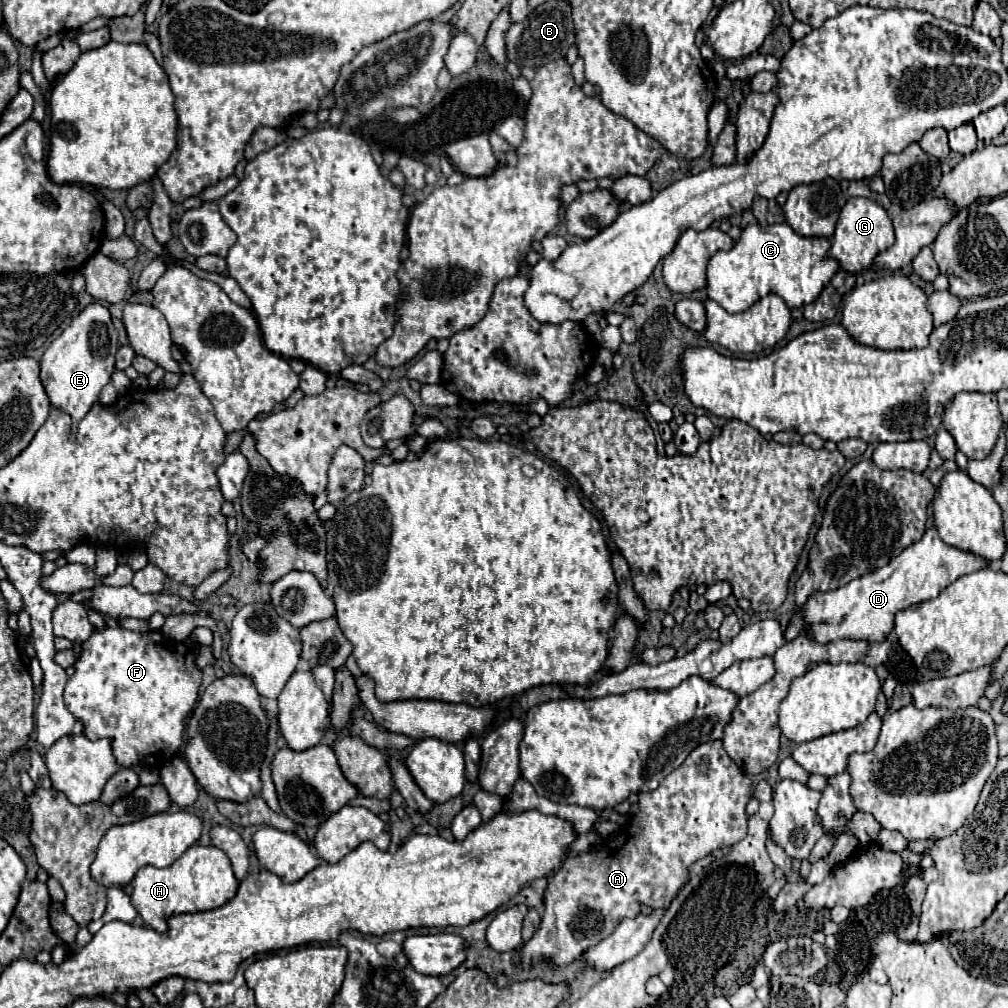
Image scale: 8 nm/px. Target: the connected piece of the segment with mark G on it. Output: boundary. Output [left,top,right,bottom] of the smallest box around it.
[829,197,895,273]

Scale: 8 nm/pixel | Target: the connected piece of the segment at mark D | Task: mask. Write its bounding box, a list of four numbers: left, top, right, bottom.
[799,527,989,645]

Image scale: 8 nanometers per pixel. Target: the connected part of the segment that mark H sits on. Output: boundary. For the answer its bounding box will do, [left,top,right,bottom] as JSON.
[131,845,239,933]

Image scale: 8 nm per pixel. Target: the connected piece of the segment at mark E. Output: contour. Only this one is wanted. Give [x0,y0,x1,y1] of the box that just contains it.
[41,301,117,439]

